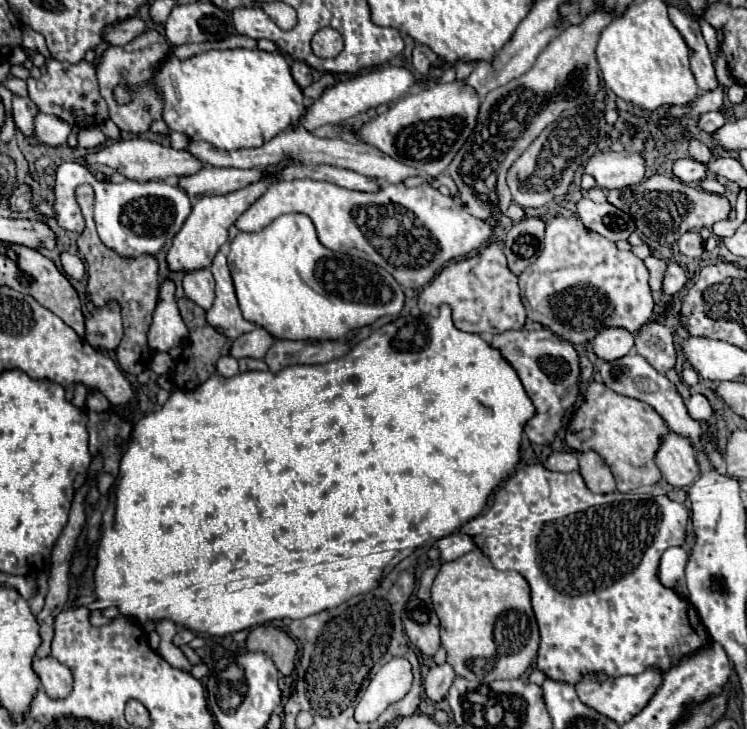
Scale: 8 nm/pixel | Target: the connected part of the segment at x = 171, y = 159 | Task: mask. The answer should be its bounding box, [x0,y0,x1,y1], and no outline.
[86,138,204,182]

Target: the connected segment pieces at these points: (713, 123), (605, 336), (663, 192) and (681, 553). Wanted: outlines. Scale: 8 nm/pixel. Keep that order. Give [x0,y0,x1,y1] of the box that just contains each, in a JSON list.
[[698,112,726,134],[592,328,634,362],[606,176,730,244],[660,546,688,596]]

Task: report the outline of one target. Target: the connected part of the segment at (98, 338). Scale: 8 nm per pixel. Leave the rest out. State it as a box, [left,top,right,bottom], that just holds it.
[86,302,122,352]

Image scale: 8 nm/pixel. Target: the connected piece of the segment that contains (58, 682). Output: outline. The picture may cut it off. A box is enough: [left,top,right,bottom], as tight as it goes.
[34,656,72,698]

